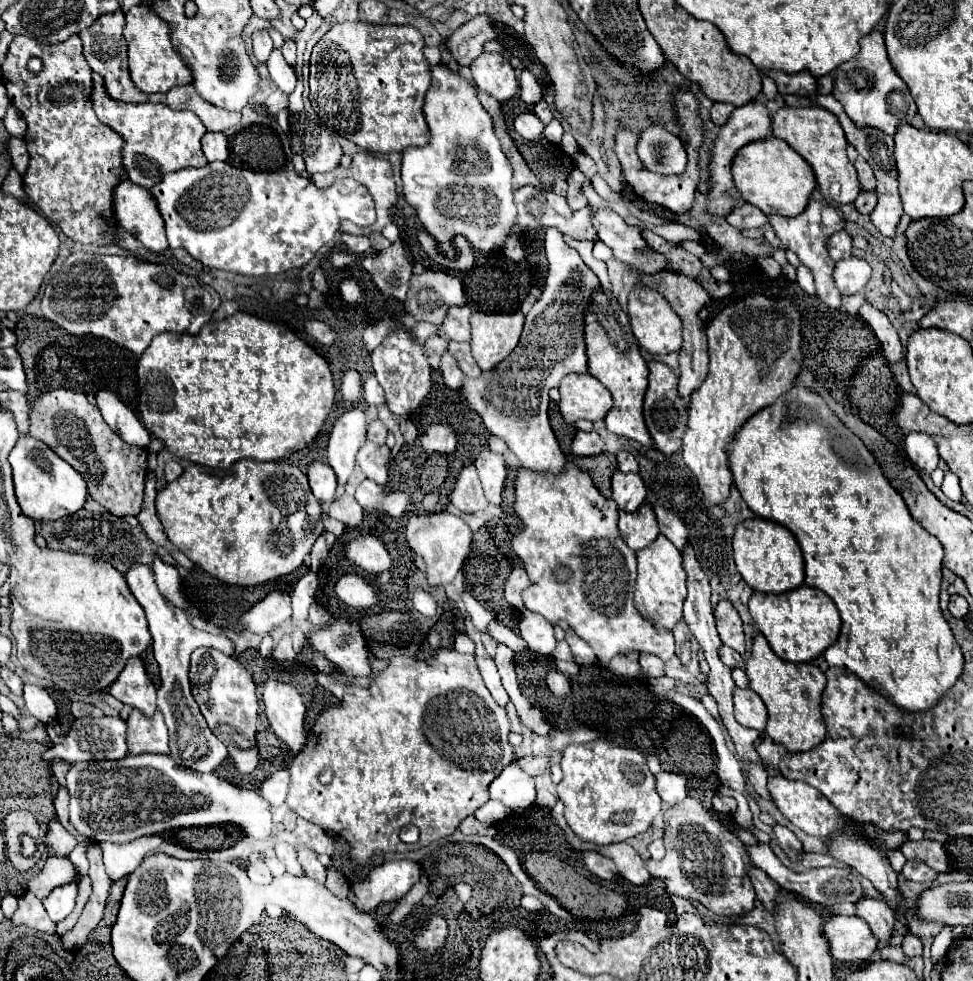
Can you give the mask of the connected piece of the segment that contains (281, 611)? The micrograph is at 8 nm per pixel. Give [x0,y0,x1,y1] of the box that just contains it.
[241,592,291,636]

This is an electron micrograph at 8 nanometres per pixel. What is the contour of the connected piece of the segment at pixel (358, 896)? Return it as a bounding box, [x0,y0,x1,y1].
[347,860,421,914]

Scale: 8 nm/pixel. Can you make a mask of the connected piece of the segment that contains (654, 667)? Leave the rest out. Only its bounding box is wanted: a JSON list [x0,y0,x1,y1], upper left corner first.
[639,654,663,678]

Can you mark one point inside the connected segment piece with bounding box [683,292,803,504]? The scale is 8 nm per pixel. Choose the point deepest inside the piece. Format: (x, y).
(751, 364)

